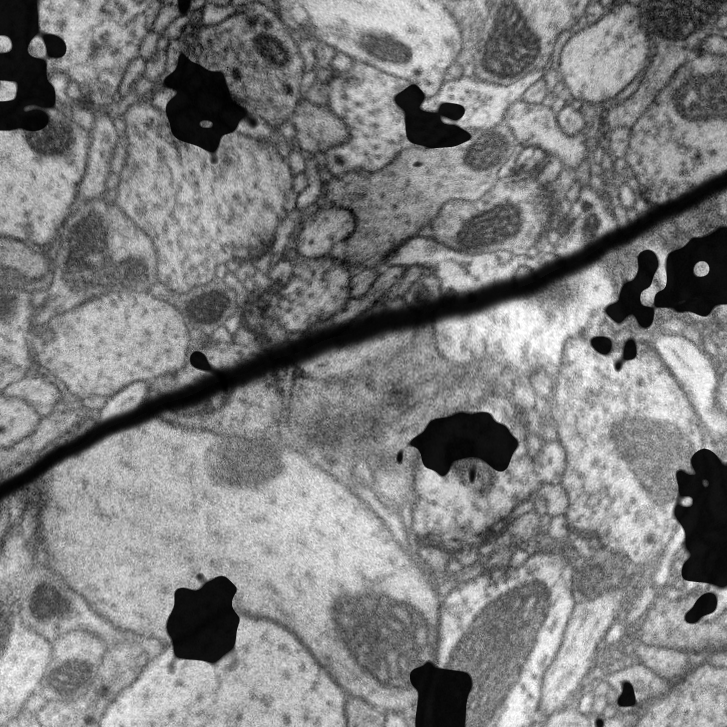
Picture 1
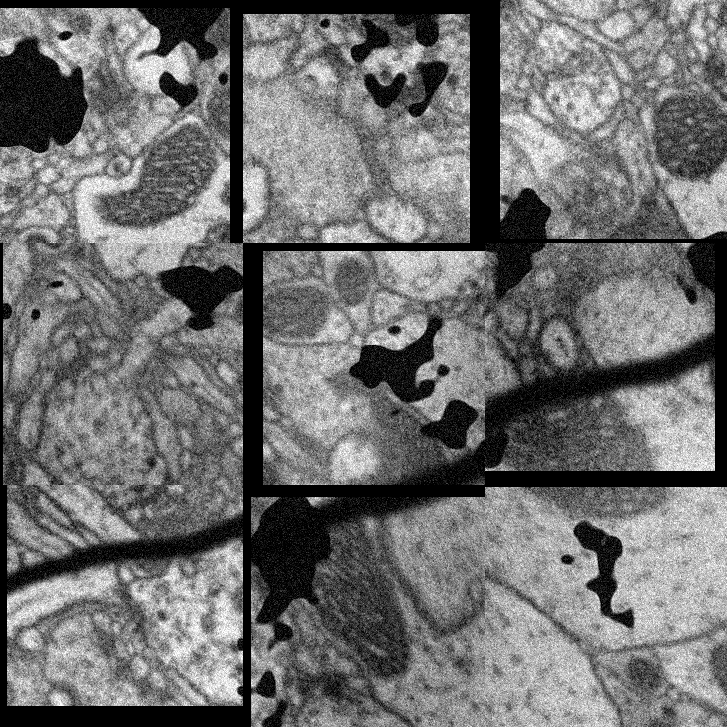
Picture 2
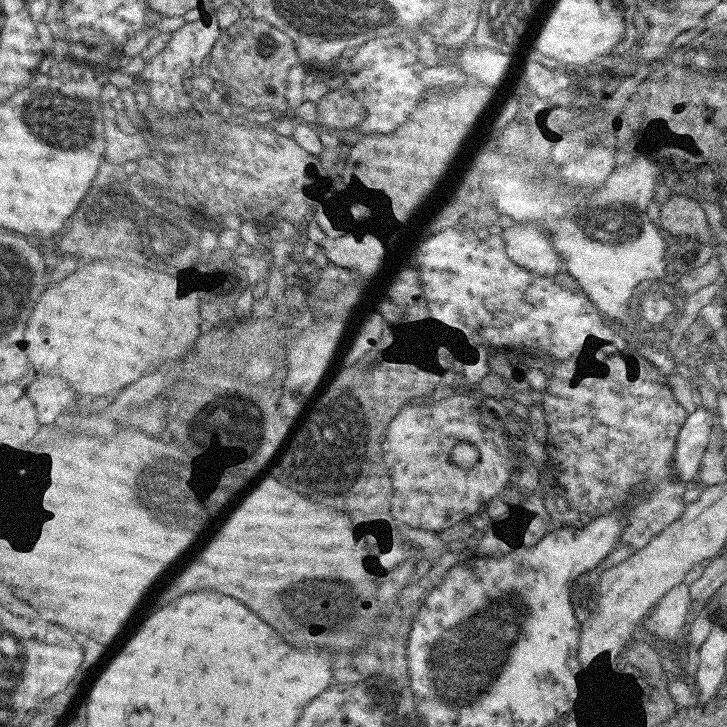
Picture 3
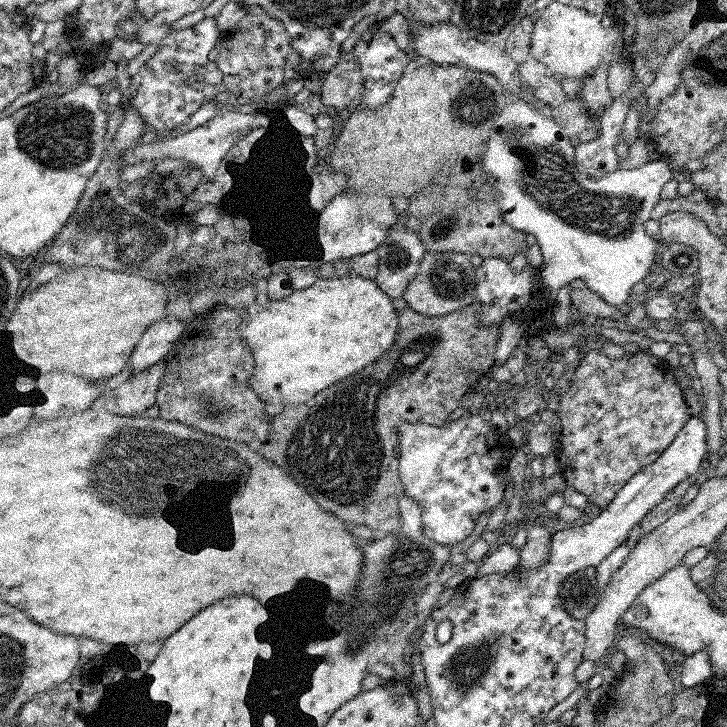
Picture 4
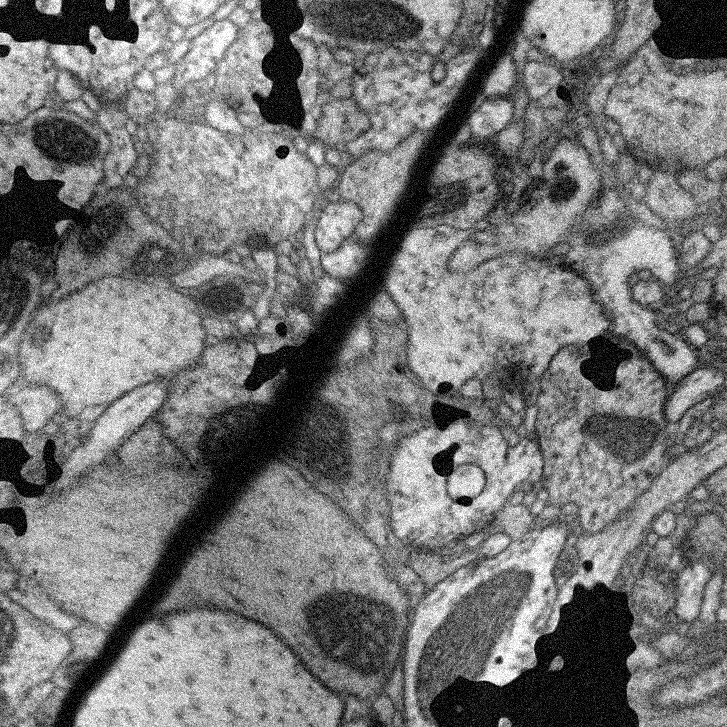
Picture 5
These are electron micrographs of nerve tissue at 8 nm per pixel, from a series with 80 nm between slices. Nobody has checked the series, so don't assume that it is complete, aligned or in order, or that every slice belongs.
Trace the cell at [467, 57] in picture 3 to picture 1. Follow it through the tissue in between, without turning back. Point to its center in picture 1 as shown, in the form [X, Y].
[536, 126]

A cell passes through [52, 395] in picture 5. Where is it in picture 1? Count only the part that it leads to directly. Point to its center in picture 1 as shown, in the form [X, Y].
[41, 392]

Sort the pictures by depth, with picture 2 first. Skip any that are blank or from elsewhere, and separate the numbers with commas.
2, 4, 3, 5, 1

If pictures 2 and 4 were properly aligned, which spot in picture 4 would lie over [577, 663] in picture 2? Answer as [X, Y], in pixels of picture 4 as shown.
[164, 656]

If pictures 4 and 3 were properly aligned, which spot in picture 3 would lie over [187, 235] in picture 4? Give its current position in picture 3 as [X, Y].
[212, 237]

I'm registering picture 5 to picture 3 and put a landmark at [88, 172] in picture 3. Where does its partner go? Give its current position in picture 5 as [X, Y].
[99, 187]

